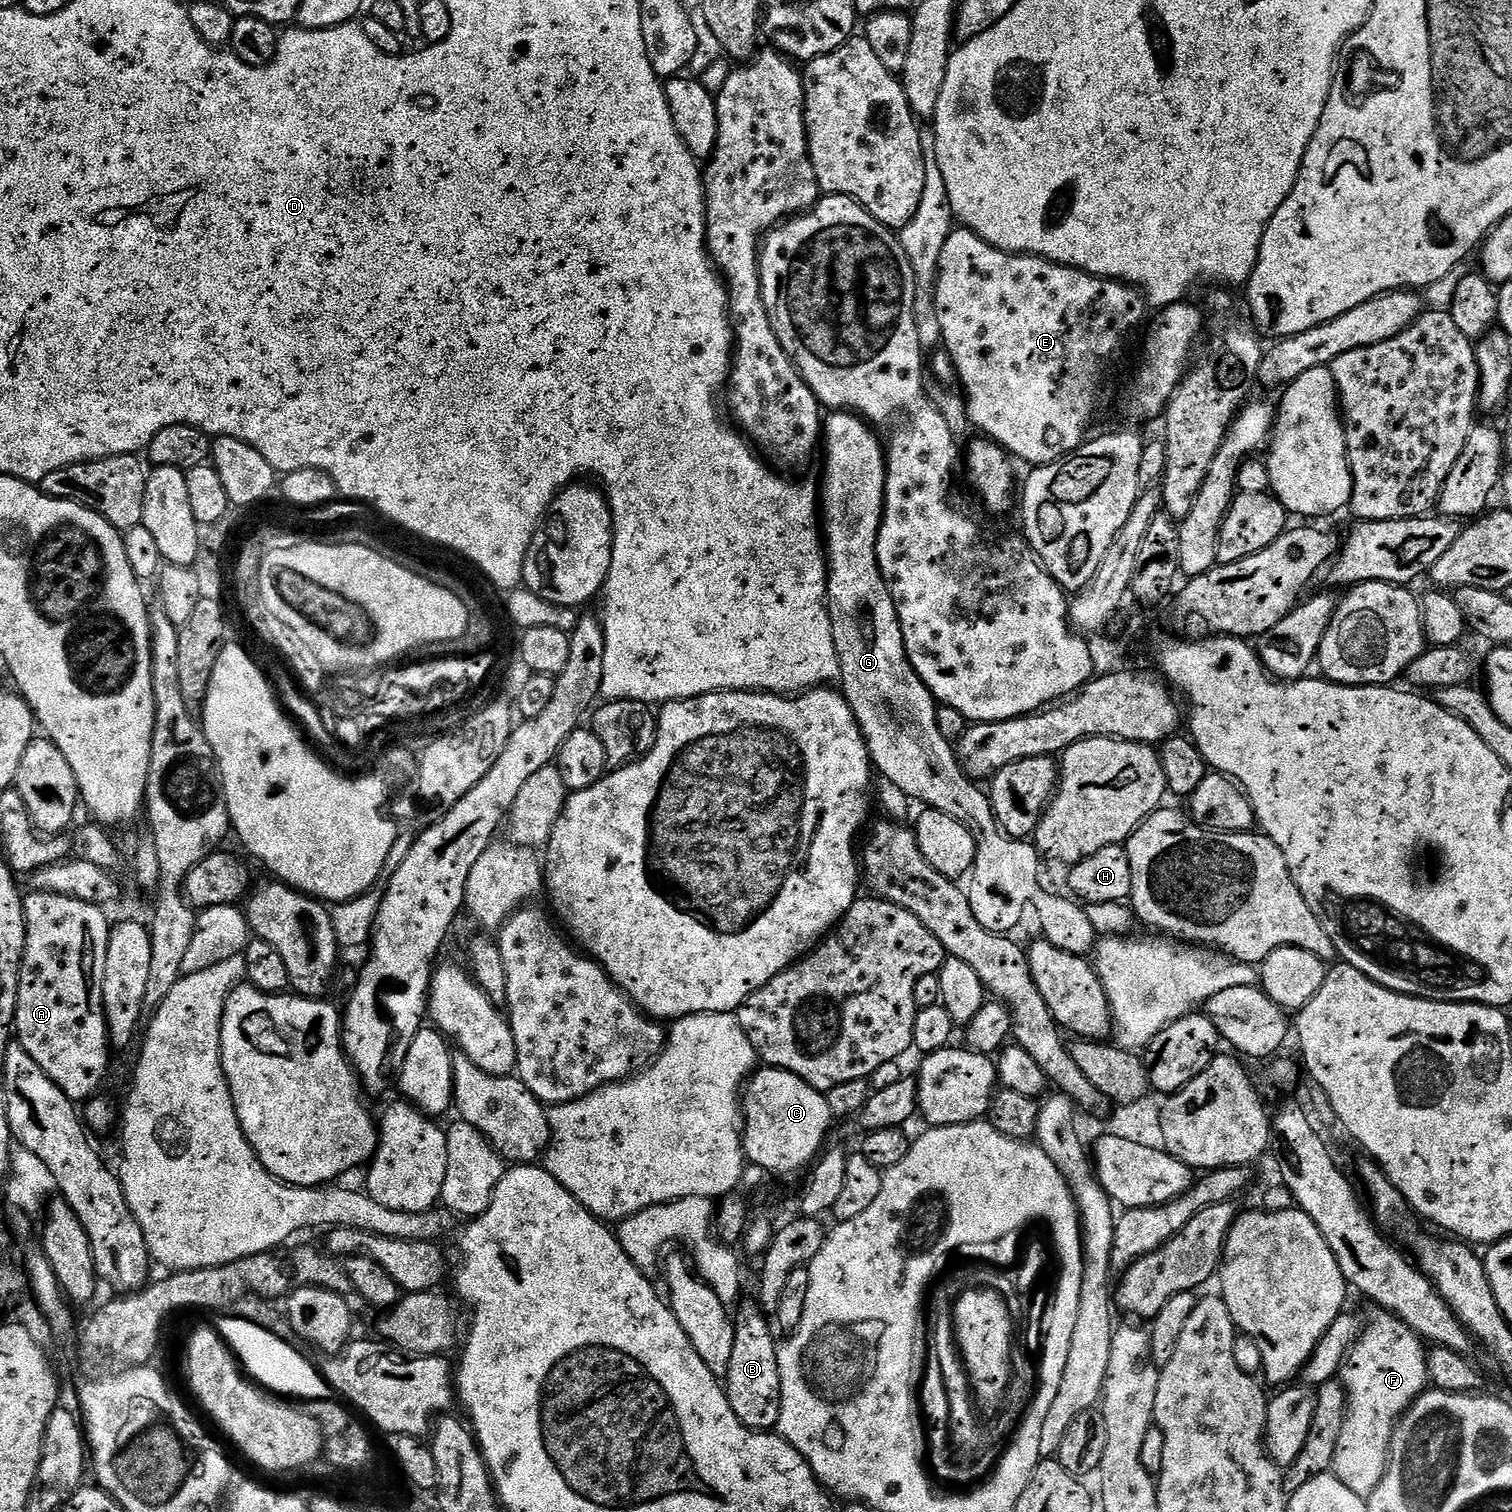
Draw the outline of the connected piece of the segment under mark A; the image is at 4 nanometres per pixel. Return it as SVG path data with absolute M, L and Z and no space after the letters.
M29 891L24 896L26 938L14 1036L73 1102L93 1099L108 1076L104 975L112 928L104 912L99 904L53 892Z

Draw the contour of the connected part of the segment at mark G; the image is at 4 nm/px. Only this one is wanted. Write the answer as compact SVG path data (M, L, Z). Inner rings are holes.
M836 410L829 416L832 417L829 420L827 417L822 424L824 485L821 483L818 488L818 504L822 509L822 543L826 549L828 565L828 613L836 657L840 663L838 684L862 730L872 767L883 779L894 782L894 786L898 786L898 790L907 799L909 796L912 800L921 800L921 805L942 814L950 814L950 818L958 818L958 822L962 822L962 826L970 830L976 840L976 857L972 863L972 871L966 877L966 891L970 906L979 915L986 930L1000 935L1013 933L1021 924L1028 903L1032 900L1043 939L1067 953L1087 957L1095 951L1098 933L1088 919L1085 907L1067 895L1064 897L1050 892L1035 894L1036 887L1040 884L1040 852L1035 843L1027 839L1014 840L1000 831L996 815L992 812L989 793L985 789L983 792L981 785L964 772L964 767L956 756L953 741L946 739L939 730L937 700L908 661L902 626L898 622L898 610L880 573L876 553L878 530L884 517L884 491L888 473L885 445L881 437L879 440L872 433L873 425L856 413Z

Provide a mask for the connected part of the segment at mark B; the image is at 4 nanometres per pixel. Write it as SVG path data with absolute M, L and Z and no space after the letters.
M759 1303L743 1304L739 1305L740 1313L734 1316L736 1337L726 1377L726 1391L730 1406L740 1421L753 1432L766 1432L776 1428L780 1417L782 1382L778 1374L778 1340L772 1337L773 1325Z

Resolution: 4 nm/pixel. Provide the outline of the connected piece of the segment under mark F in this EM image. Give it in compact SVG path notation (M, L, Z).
M1384 1310L1376 1312L1372 1324L1363 1325L1356 1345L1348 1353L1342 1369L1342 1383L1344 1391L1348 1394L1348 1419L1342 1426L1342 1438L1338 1438L1338 1450L1334 1450L1334 1462L1331 1475L1336 1476L1354 1494L1367 1498L1382 1482L1384 1471L1388 1468L1388 1451L1392 1445L1392 1436L1396 1433L1396 1426L1400 1417L1408 1411L1412 1401L1425 1391L1429 1383L1428 1357L1426 1344L1416 1331L1406 1326L1397 1316Z

